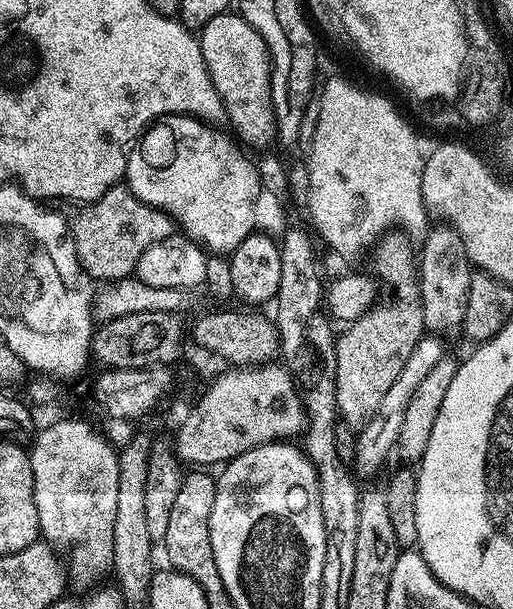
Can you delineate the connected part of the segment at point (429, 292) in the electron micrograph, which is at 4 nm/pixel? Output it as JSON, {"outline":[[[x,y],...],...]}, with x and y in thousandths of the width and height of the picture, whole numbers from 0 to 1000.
{"outline":[[[879,369],[844,371],[834,388],[823,396],[827,414],[815,424],[815,463],[827,534],[836,545],[865,547],[881,544],[903,532],[908,521],[908,486],[916,481],[916,455],[924,443],[901,402],[901,389]]]}

